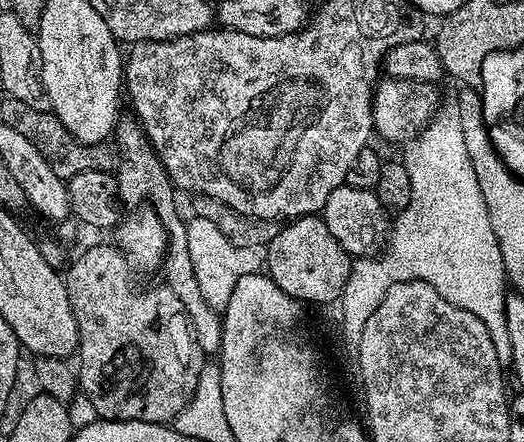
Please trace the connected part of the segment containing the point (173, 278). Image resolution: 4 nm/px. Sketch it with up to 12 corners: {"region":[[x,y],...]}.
{"region":[[136,116],[113,130],[122,202],[146,203],[165,231],[164,284],[183,303],[195,339],[220,354],[211,308],[187,251],[175,186]]}

